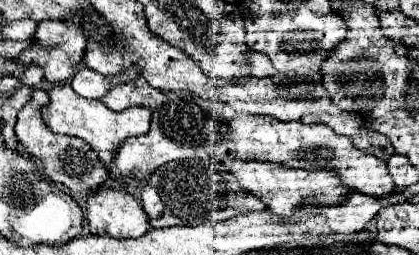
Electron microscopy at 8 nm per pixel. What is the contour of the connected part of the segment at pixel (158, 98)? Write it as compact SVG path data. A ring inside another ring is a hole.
M144 78L128 80L128 84L114 84L114 86L100 98L100 102L106 104L110 110L126 110L126 108L130 108L130 106L148 106L148 108L154 112L154 116L152 116L152 128L150 128L148 134L138 136L138 138L128 138L124 144L120 144L120 150L116 152L116 156L114 156L114 160L112 160L112 176L114 176L116 180L134 180L136 176L140 176L140 180L142 180L142 178L150 178L150 174L152 174L156 168L160 168L162 164L166 164L166 162L170 162L170 160L182 160L182 158L220 158L222 162L226 162L226 160L238 158L238 160L272 160L274 164L284 164L286 168L304 168L304 170L320 170L320 168L326 168L326 170L328 170L328 168L332 168L330 171L336 172L336 174L342 176L342 180L344 180L352 190L356 190L356 192L360 192L360 194L368 194L368 196L374 196L374 198L384 198L384 196L388 196L388 194L396 194L396 186L392 184L392 178L390 178L390 174L388 174L388 170L386 170L386 162L382 162L380 158L376 158L376 156L372 156L372 154L364 154L364 152L356 150L354 144L352 144L346 136L338 136L336 132L332 132L332 128L328 128L328 126L324 126L324 124L280 122L280 120L270 118L270 116L240 114L240 112L230 110L230 106L224 104L224 102L212 102L212 100L200 98L200 96L188 92L188 90L178 90L178 92L162 92L162 90L156 90L156 88L148 86L148 82L146 82Z

